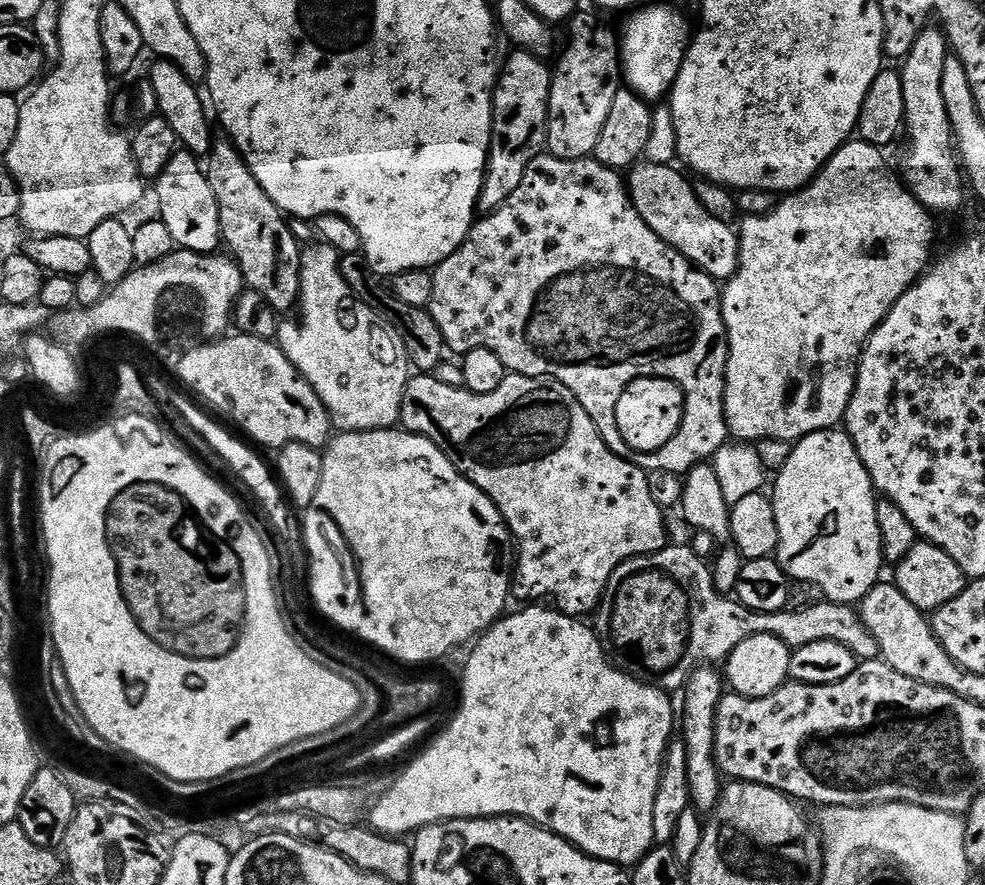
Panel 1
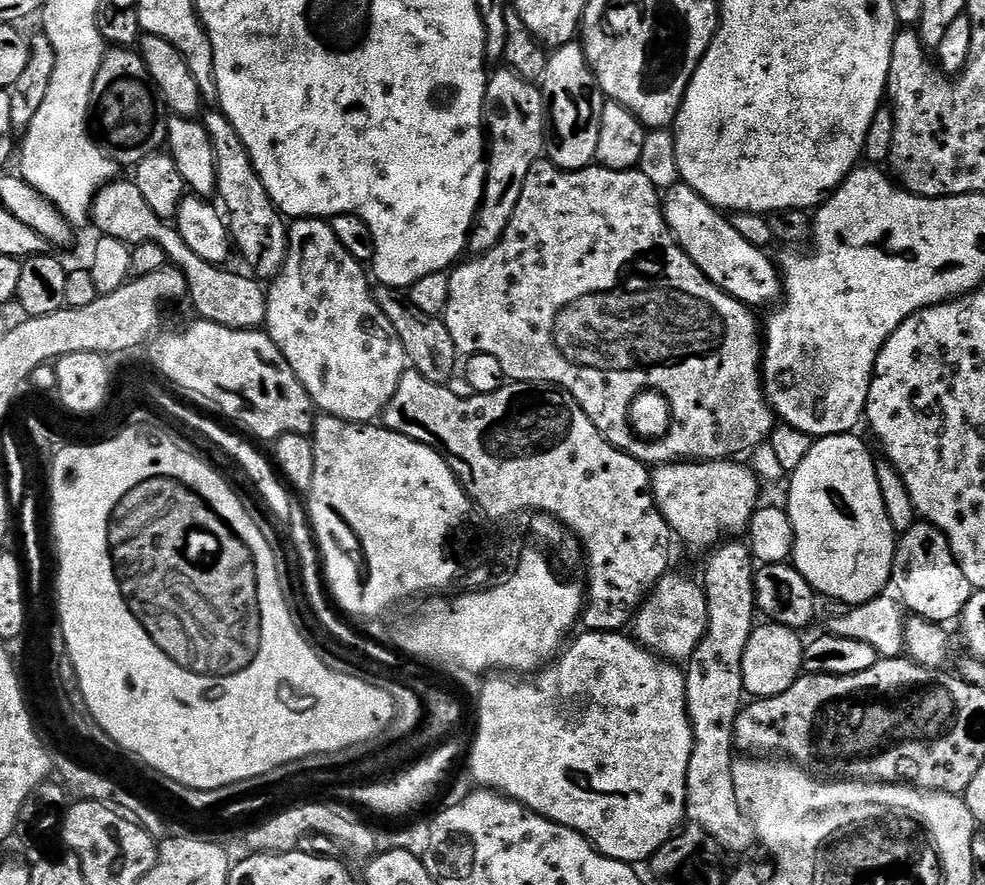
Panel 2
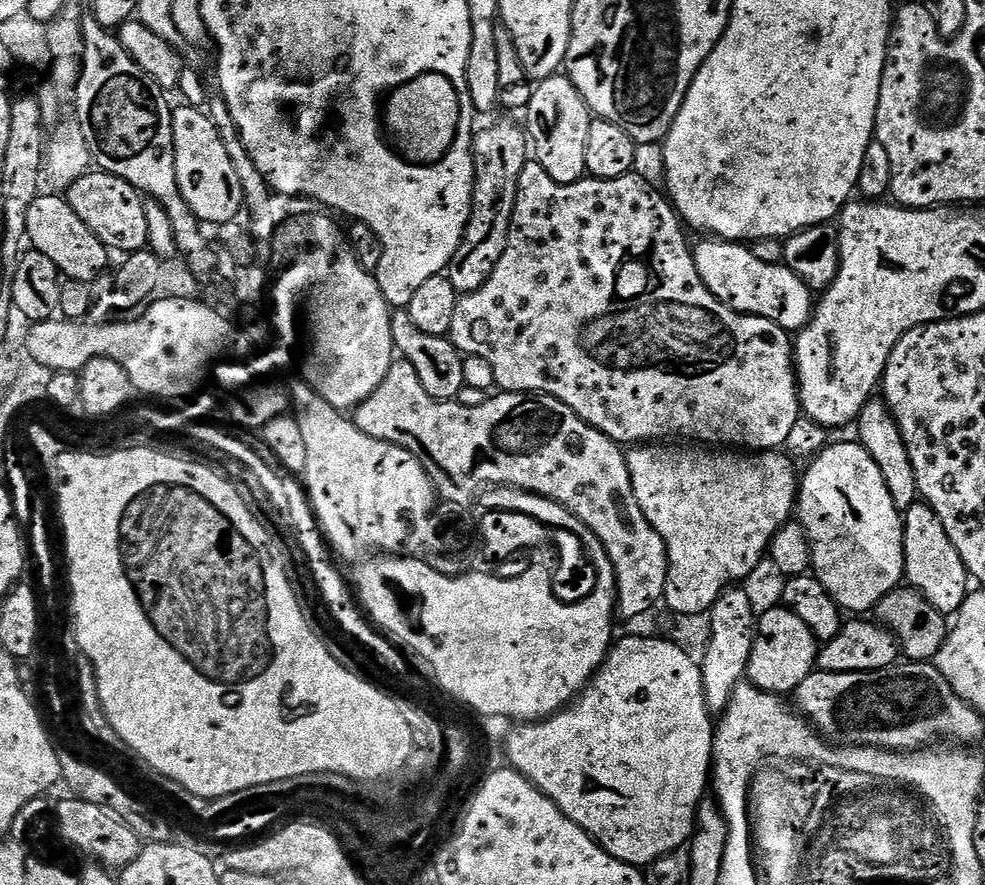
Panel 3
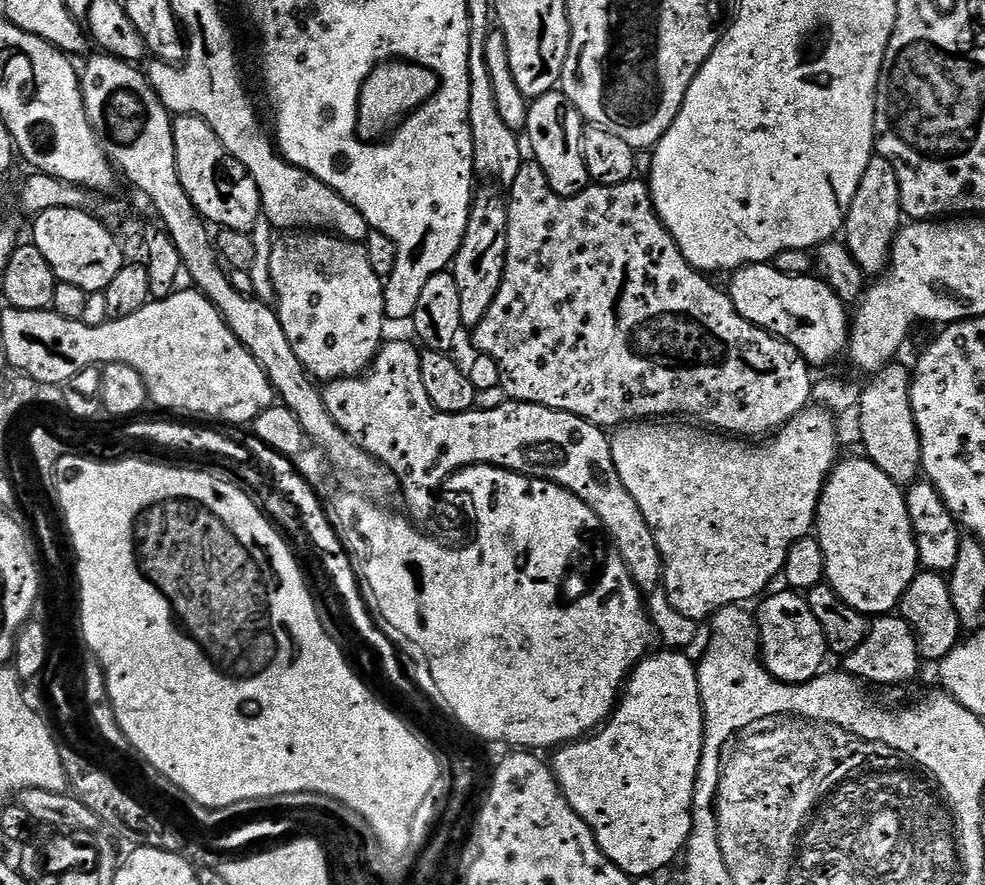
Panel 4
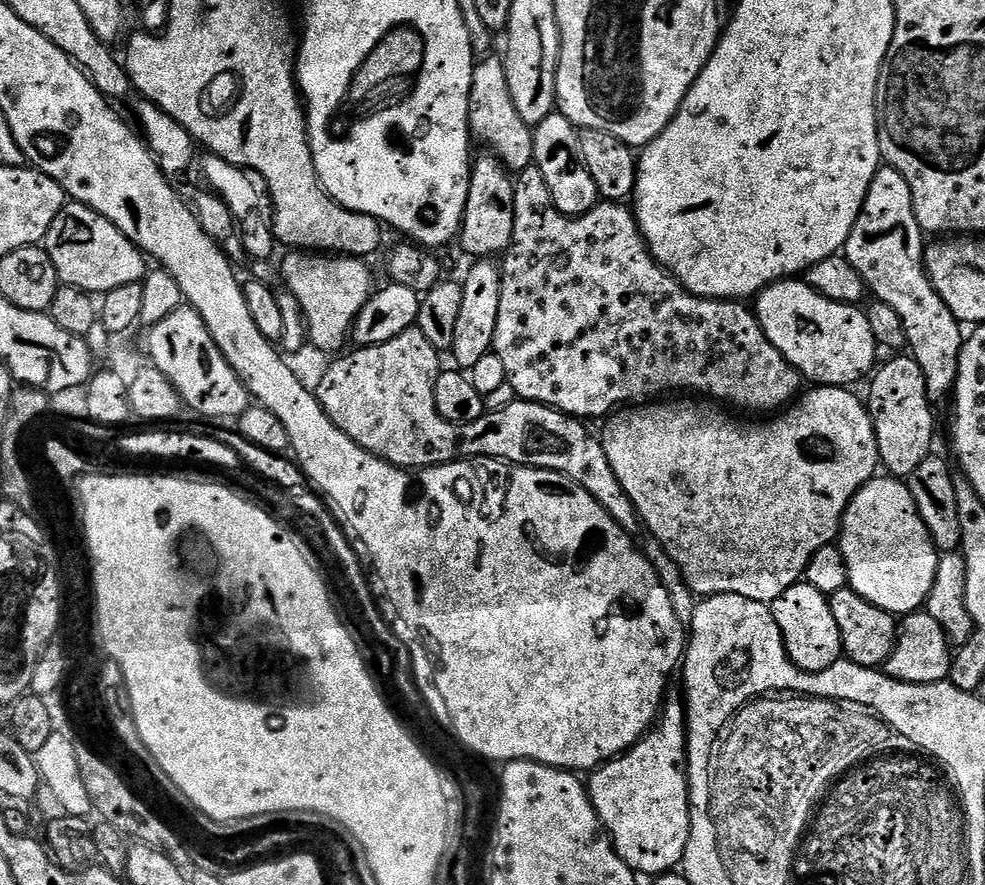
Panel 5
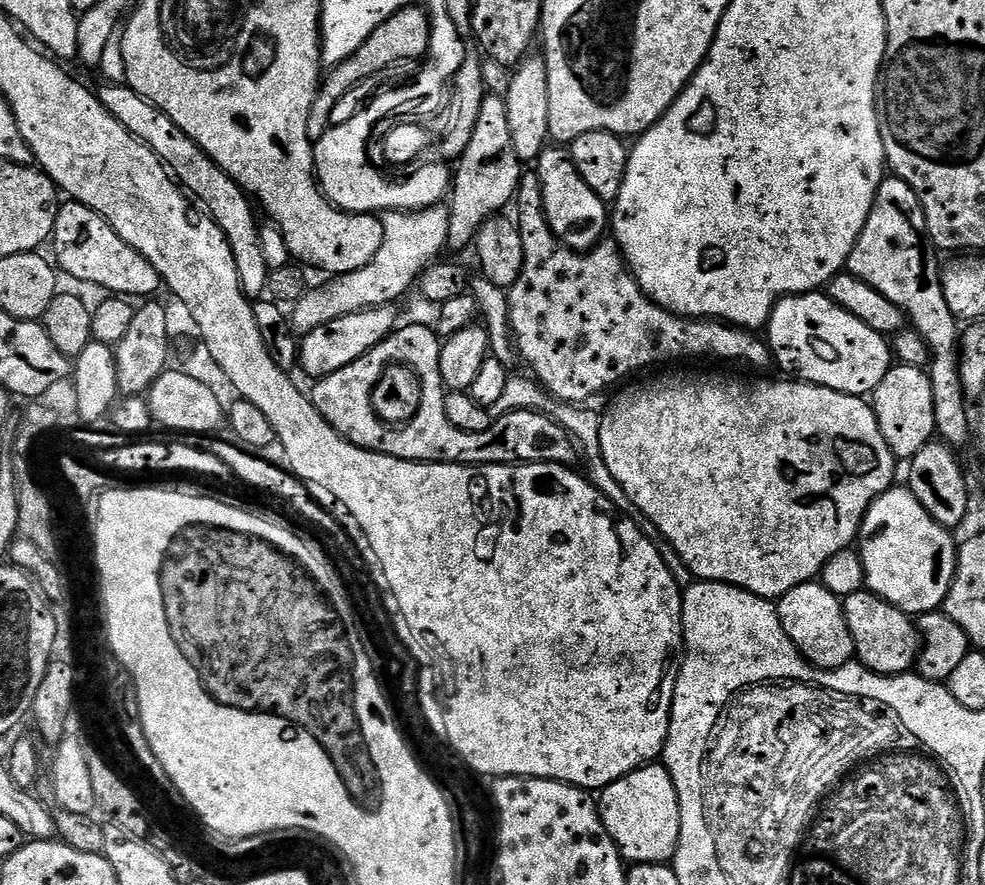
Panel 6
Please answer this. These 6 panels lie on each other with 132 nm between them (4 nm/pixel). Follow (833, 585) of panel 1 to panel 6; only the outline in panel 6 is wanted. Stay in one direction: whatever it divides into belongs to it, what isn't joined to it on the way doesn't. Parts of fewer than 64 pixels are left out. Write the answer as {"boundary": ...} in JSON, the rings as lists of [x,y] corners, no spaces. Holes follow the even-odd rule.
{"boundary":[[[893,486],[877,498],[868,507],[868,513],[860,527],[858,551],[864,567],[864,583],[870,591],[909,614],[935,612],[941,607],[946,594],[952,585],[956,573],[956,553],[958,545],[953,540],[953,533],[942,527],[936,519],[926,511],[922,502],[914,498],[914,494],[904,486]]]}

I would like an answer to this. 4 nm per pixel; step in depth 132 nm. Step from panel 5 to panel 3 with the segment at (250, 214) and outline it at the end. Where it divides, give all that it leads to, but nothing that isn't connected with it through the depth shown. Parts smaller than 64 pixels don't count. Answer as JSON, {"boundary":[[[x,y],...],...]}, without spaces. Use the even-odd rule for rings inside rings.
{"boundary":[[[185,104],[178,106],[172,111],[171,122],[178,190],[192,213],[205,225],[219,226],[235,221],[245,207],[243,188],[223,146],[223,133],[220,134],[205,111]]]}

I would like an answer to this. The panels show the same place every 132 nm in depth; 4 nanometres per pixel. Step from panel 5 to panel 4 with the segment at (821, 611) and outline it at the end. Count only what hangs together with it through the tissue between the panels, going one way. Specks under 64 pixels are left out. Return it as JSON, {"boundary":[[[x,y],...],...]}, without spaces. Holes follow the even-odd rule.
{"boundary":[[[795,590],[783,591],[761,599],[760,609],[754,612],[760,629],[762,659],[768,673],[783,684],[808,684],[825,671],[824,663],[830,659],[828,639],[807,599]]]}

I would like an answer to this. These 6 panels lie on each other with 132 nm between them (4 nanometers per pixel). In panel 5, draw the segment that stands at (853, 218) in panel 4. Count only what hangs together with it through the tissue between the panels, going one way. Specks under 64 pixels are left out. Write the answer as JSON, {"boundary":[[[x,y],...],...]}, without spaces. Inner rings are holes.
{"boundary":[[[881,166],[870,182],[860,216],[854,222],[854,230],[850,230],[850,238],[845,242],[842,254],[850,266],[862,274],[871,295],[879,303],[889,304],[898,314],[910,355],[924,371],[928,398],[939,402],[947,401],[955,393],[958,358],[966,336],[960,333],[960,321],[954,318],[928,277],[928,269],[924,266],[925,251],[926,234],[918,226],[906,178],[902,178],[898,170]]]}

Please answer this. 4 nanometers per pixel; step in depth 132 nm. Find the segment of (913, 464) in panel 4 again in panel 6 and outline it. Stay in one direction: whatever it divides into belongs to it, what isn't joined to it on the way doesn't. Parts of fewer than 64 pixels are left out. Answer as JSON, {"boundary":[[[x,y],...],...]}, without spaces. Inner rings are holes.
{"boundary":[[[902,363],[889,368],[886,378],[882,378],[875,392],[871,393],[870,403],[876,411],[882,438],[886,438],[897,461],[911,461],[912,457],[918,454],[918,450],[922,450],[922,446],[933,443],[936,436],[934,390],[932,377],[924,368],[906,366]]]}

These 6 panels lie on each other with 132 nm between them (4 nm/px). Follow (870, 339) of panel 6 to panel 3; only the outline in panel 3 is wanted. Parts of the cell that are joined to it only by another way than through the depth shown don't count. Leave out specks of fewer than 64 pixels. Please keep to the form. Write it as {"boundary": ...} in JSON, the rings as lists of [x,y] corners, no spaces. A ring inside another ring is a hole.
{"boundary":[[[719,238],[701,240],[704,241],[700,245],[698,243],[695,245],[692,257],[698,266],[698,274],[702,278],[702,282],[708,287],[710,294],[714,294],[714,298],[718,298],[718,302],[725,304],[732,312],[772,320],[789,334],[795,334],[808,325],[814,311],[814,294],[804,285],[802,278],[798,278],[798,274],[794,274],[789,268],[784,267],[783,263],[771,264],[754,258],[751,247],[745,246],[743,243]]]}

